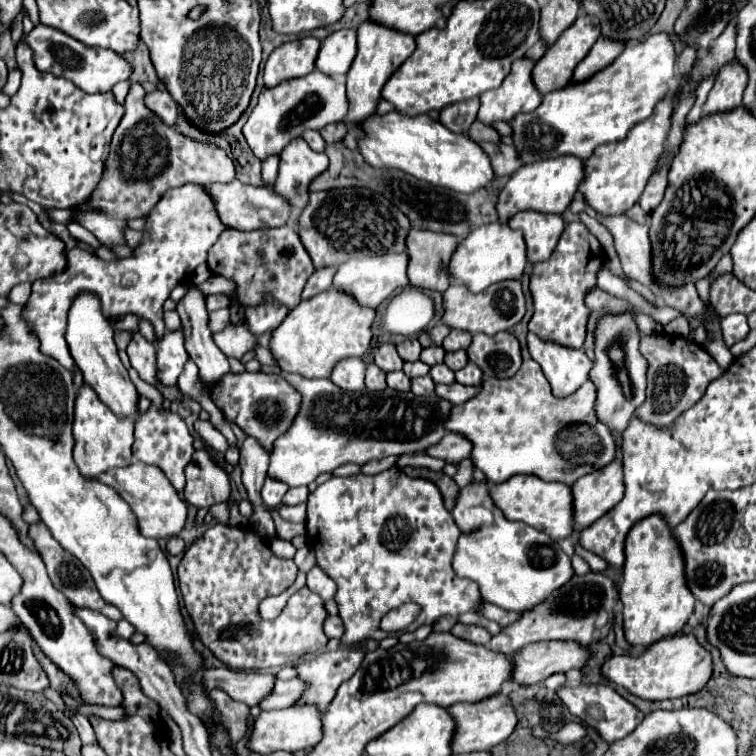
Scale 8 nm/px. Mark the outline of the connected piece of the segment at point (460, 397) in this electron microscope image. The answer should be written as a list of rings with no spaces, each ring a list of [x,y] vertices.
[[[438,384],[436,386],[436,396],[448,400],[450,404],[464,404],[468,398],[472,398],[480,388],[474,386],[464,386],[464,384]]]

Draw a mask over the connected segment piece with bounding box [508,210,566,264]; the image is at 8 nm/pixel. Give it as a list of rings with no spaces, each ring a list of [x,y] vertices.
[[[522,210],[514,214],[508,220],[508,226],[524,232],[530,264],[548,260],[558,244],[560,234],[566,228],[564,218],[560,214],[540,214],[534,210]]]

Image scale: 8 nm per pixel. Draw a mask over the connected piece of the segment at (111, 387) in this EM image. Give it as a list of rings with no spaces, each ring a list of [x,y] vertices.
[[[82,290],[72,300],[70,312],[68,312],[68,328],[66,328],[66,342],[70,348],[70,354],[78,368],[84,374],[84,382],[88,382],[100,400],[110,406],[118,416],[130,416],[136,420],[140,416],[138,412],[138,392],[128,378],[128,370],[122,366],[118,358],[118,350],[114,344],[114,330],[108,318],[102,314],[102,302],[94,292]]]

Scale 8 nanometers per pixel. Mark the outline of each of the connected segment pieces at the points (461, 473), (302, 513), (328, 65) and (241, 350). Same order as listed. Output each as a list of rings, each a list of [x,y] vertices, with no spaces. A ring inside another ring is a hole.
[[[470,457],[462,461],[462,463],[459,465],[457,473],[453,477],[459,487],[462,488],[464,486],[467,486],[468,484],[471,484],[474,481],[473,469],[474,464],[470,460]]]
[[[306,504],[298,506],[280,506],[278,514],[288,522],[304,522],[306,520]]]
[[[344,28],[330,34],[322,46],[316,60],[316,68],[328,76],[346,74],[356,56],[356,30]]]
[[[244,324],[240,326],[226,326],[226,330],[218,332],[214,336],[214,342],[218,344],[218,348],[226,354],[226,356],[234,356],[234,358],[242,358],[246,352],[252,352],[254,346],[258,344],[256,336],[252,336]]]

